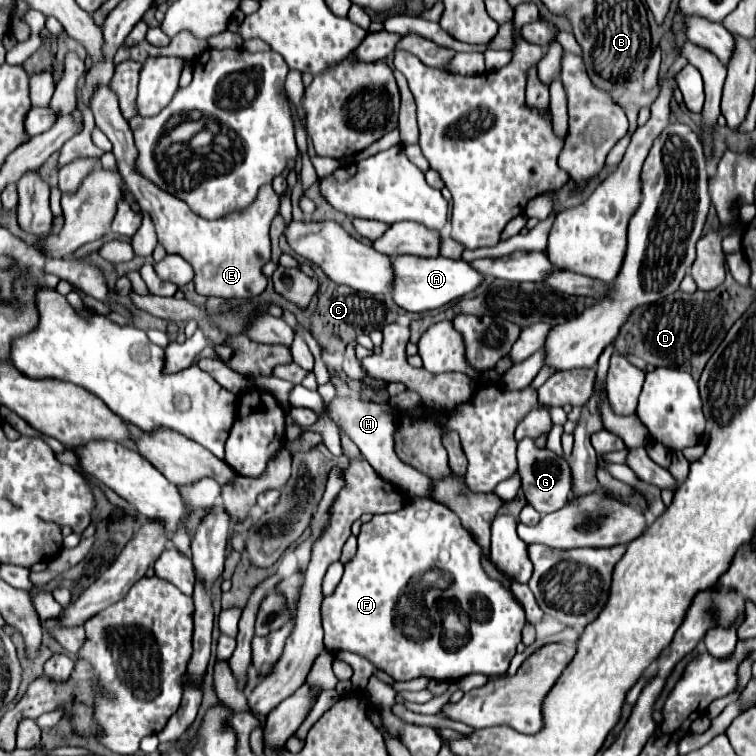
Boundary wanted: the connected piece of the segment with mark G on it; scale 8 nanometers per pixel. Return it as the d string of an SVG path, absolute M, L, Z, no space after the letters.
M523 438L519 442L517 460L519 460L519 476L521 476L525 498L539 514L555 512L567 504L573 486L573 476L571 476L571 464L565 456L551 452L549 448L535 446L533 438Z

